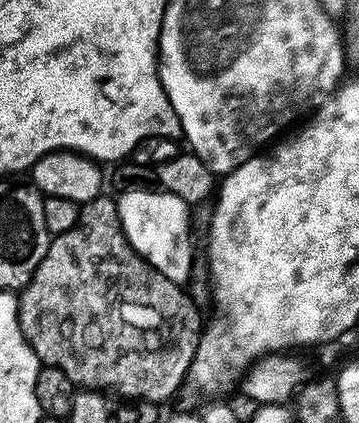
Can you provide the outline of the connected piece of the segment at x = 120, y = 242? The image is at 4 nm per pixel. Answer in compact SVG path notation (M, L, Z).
M98 197L91 202L84 204L79 213L79 221L67 233L52 236L49 240L49 248L39 261L31 281L19 293L17 301L17 316L23 337L28 341L29 347L35 349L35 353L41 359L42 364L50 367L63 369L67 377L75 385L80 385L85 389L100 389L106 393L112 393L117 397L124 397L129 401L144 401L146 403L164 404L164 399L169 399L181 387L181 382L186 382L189 374L189 367L193 363L193 358L197 352L197 346L201 340L203 330L203 319L197 312L197 307L193 304L191 296L185 292L186 288L182 284L171 281L159 273L146 261L121 232L121 222L117 216L117 204L112 198Z

